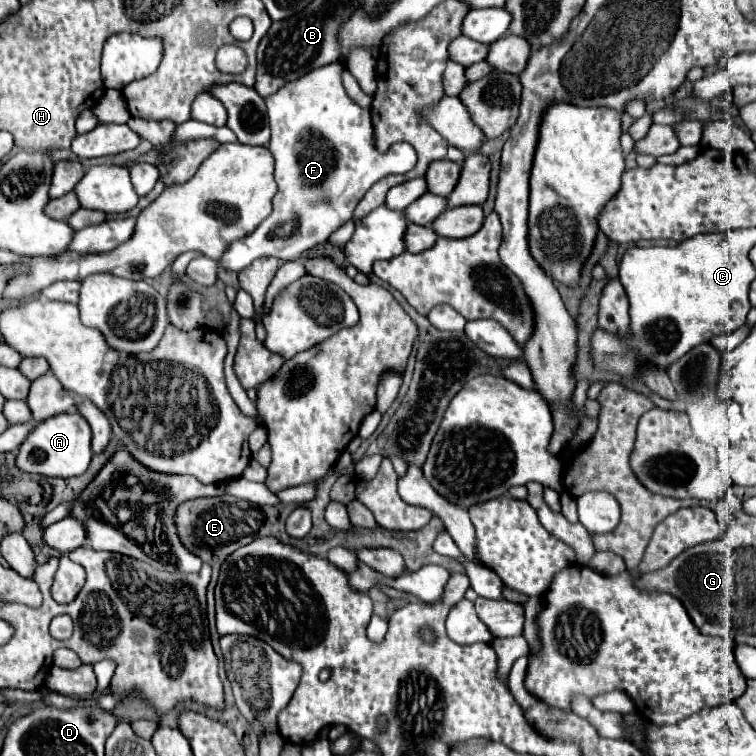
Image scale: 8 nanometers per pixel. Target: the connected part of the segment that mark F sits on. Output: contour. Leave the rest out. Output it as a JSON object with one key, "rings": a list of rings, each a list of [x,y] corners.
{"rings":[[[334,62],[334,64],[328,64],[328,66],[316,68],[314,72],[308,72],[306,76],[302,76],[302,78],[290,82],[290,84],[284,84],[276,94],[272,94],[272,96],[266,98],[268,116],[270,116],[270,130],[272,130],[268,150],[272,152],[272,156],[274,156],[274,160],[276,160],[276,184],[278,184],[278,192],[276,192],[276,196],[274,196],[274,200],[272,200],[274,210],[272,210],[272,214],[270,214],[250,236],[242,238],[242,240],[236,240],[234,244],[230,244],[230,248],[226,248],[226,252],[224,252],[222,258],[218,260],[222,268],[226,268],[226,270],[230,270],[230,272],[240,272],[240,270],[244,270],[246,266],[250,266],[254,260],[264,258],[264,256],[274,256],[274,258],[278,258],[278,260],[282,260],[282,262],[284,262],[284,260],[296,260],[302,252],[306,252],[306,250],[326,241],[332,232],[336,232],[336,228],[340,228],[342,224],[346,224],[346,220],[352,220],[356,204],[362,200],[362,196],[366,194],[366,190],[368,190],[374,182],[378,182],[378,180],[380,180],[382,176],[386,176],[386,174],[402,174],[402,172],[408,172],[408,170],[416,164],[416,152],[414,152],[408,144],[396,144],[396,146],[392,146],[386,154],[380,154],[380,152],[372,146],[370,110],[362,110],[356,102],[350,100],[350,96],[346,94],[344,86],[342,86],[342,78],[340,78],[342,70],[344,70],[344,64],[342,64],[342,62]]]}

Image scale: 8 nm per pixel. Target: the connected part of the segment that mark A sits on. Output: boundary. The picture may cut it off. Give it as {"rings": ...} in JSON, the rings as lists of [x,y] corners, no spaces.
{"rings":[[[58,414],[44,422],[38,422],[30,436],[22,442],[22,448],[16,456],[16,468],[28,474],[54,476],[54,478],[72,478],[80,476],[92,458],[90,450],[90,426],[80,414]]]}

